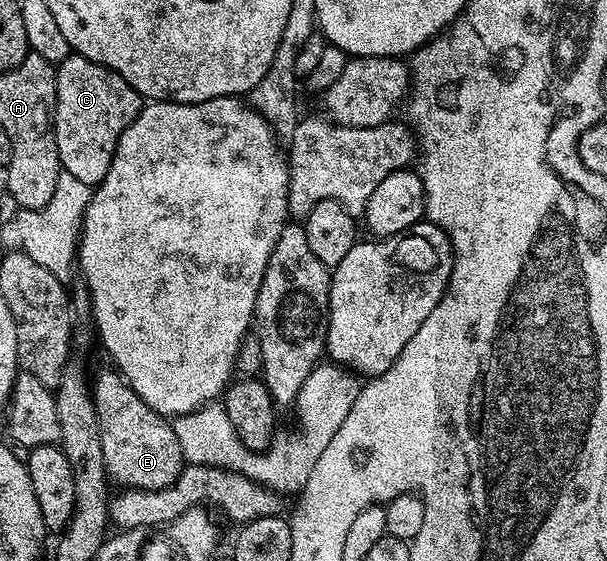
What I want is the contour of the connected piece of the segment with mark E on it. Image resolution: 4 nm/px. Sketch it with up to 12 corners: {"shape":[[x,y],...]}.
{"shape":[[117,370],[92,379],[106,474],[170,487],[184,460],[171,424]]}

